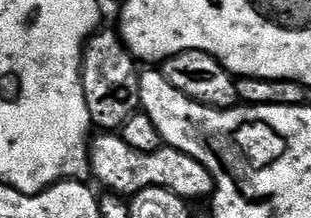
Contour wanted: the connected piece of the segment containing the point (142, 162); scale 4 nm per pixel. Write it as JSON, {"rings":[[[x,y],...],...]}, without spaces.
{"rings":[[[114,132],[99,133],[91,141],[90,174],[98,177],[99,184],[107,186],[105,189],[109,193],[119,196],[133,196],[142,189],[162,188],[185,200],[193,200],[209,199],[214,192],[214,178],[200,160],[168,145],[156,152],[136,152],[136,148],[128,148],[122,137]]]}

